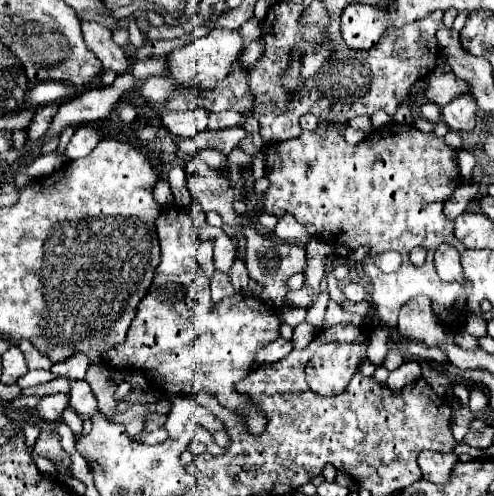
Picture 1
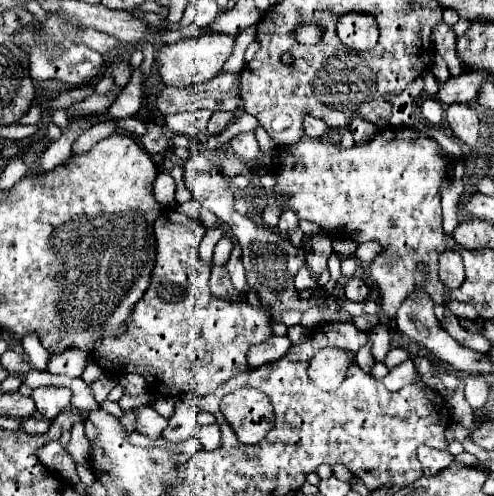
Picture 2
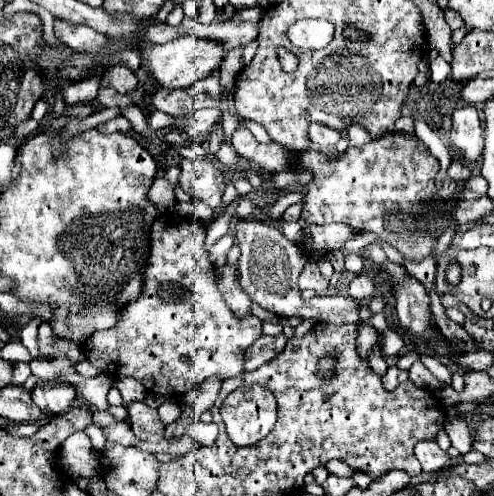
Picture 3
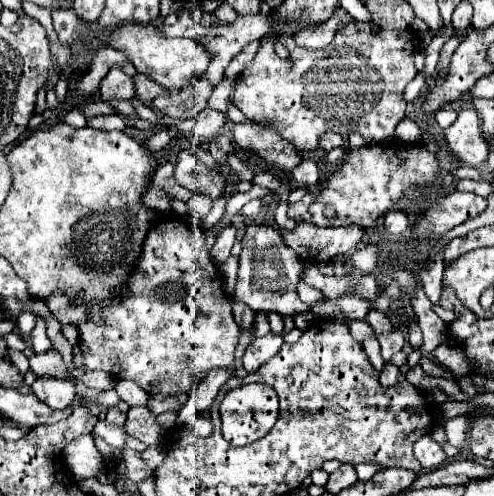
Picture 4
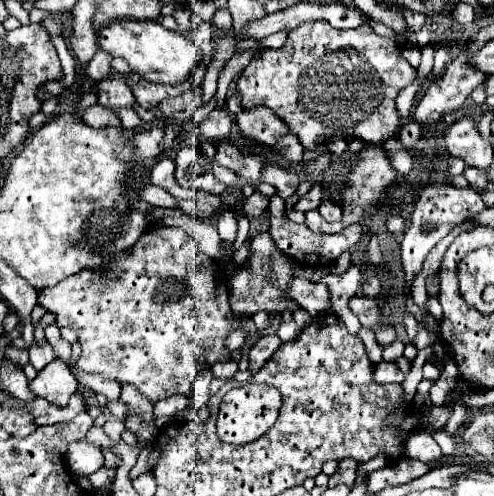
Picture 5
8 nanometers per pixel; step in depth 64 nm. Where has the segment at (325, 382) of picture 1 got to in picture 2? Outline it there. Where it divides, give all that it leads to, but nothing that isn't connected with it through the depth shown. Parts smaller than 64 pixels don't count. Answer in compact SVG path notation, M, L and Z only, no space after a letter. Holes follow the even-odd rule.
M326 347L312 358L308 376L322 390L336 390L344 382L352 360L349 351Z

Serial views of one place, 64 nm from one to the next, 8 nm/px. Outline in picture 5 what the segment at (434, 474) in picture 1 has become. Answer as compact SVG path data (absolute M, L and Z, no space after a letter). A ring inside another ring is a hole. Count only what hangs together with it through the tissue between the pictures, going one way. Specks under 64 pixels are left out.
M424 428L414 430L412 436L408 436L406 452L408 452L410 458L422 460L422 462L434 462L434 460L442 458L440 446L434 442L434 438L430 436L430 432L424 430Z

